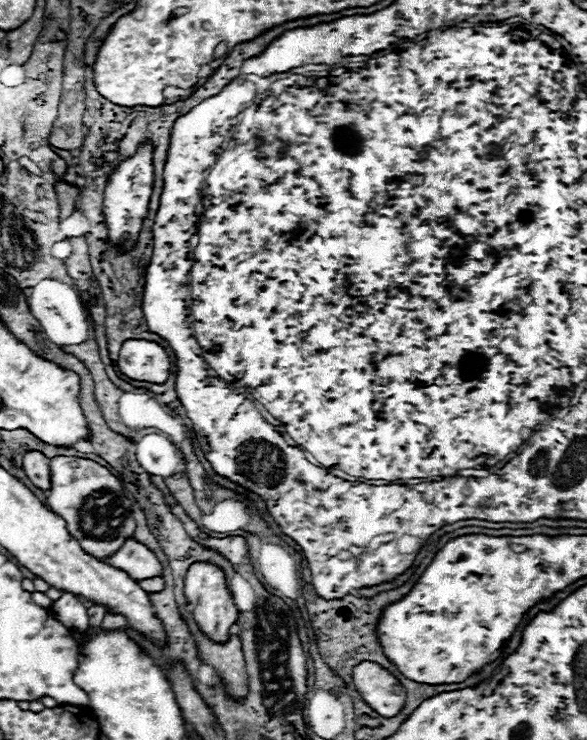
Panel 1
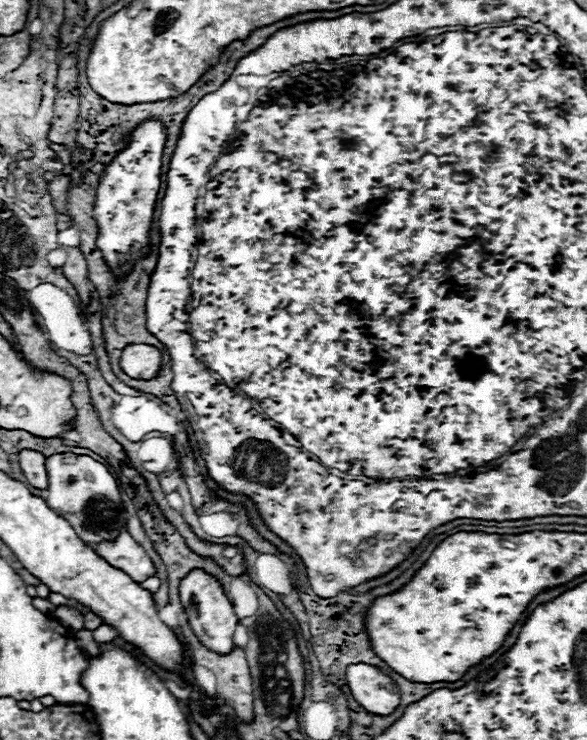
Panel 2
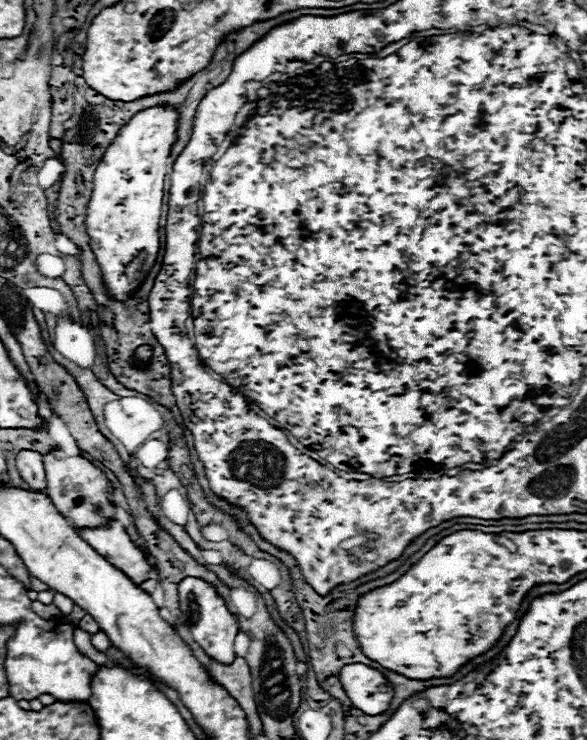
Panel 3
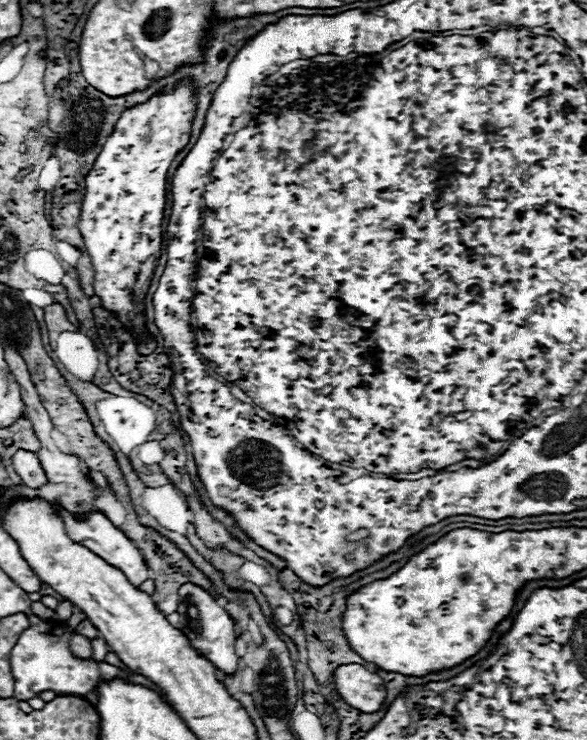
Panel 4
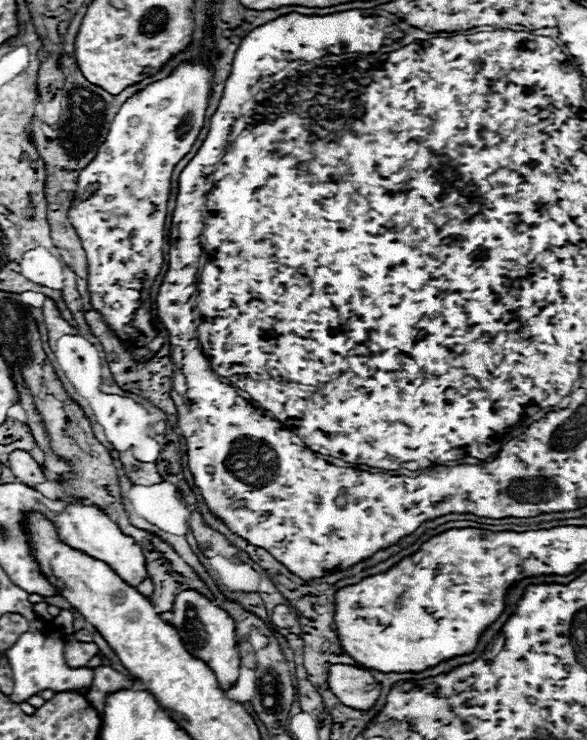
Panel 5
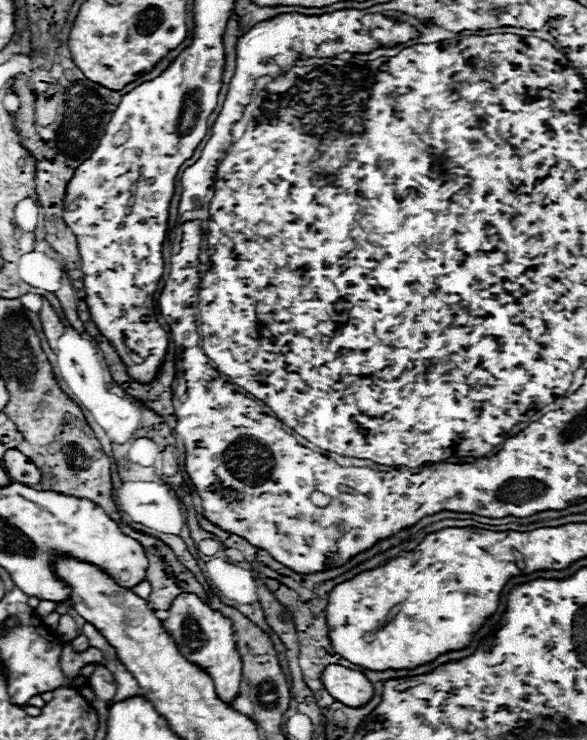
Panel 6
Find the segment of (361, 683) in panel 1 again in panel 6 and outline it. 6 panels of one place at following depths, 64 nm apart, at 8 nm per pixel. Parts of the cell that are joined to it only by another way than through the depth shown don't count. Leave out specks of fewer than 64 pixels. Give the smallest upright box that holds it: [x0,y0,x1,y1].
[322,664,374,708]

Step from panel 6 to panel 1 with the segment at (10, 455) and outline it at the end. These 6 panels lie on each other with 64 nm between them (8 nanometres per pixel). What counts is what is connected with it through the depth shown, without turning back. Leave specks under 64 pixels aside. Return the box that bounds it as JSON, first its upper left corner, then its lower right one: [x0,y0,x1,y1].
[22,452,50,490]

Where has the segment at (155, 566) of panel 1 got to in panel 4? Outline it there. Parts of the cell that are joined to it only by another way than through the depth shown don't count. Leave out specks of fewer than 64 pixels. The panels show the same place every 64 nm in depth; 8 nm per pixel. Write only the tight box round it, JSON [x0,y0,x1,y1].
[56,508,150,586]

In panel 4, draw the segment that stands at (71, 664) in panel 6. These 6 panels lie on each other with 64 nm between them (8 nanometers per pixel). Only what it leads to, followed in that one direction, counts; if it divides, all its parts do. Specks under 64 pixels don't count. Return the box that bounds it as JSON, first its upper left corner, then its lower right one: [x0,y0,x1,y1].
[72,634,92,658]

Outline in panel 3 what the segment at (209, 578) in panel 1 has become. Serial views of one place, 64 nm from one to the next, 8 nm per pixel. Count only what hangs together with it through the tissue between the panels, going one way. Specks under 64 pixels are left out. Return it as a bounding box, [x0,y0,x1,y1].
[178,576,238,664]

